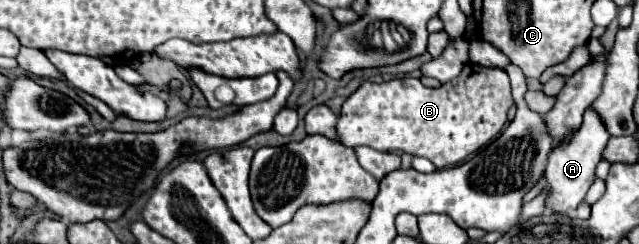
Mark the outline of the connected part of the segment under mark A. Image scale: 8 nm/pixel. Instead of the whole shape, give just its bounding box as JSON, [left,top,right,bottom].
[546,107,610,213]

